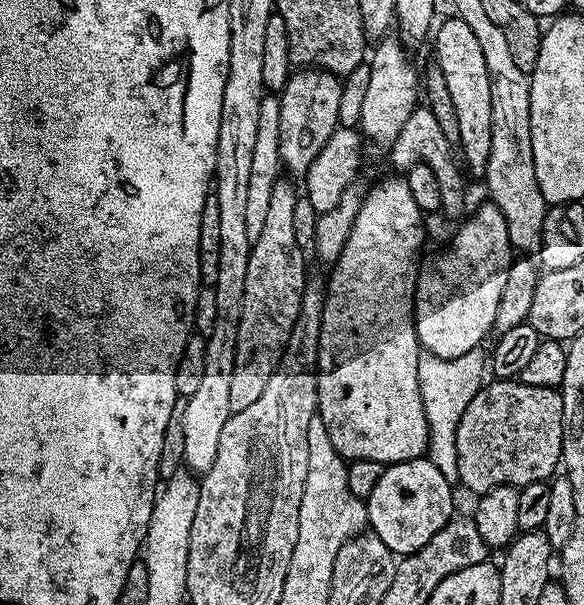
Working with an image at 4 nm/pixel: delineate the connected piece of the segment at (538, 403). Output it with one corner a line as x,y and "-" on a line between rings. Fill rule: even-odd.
494,380
483,385
481,390
472,396
472,404
464,408
464,416
460,416
460,428
456,428
456,452
458,453
458,482
466,485
474,493
474,496
481,496
488,493
497,486
517,486
519,488
532,484
533,482
544,482
555,477
556,471
562,462
562,441
566,431
566,421
564,420
564,400
561,389
555,387
534,387
519,380

